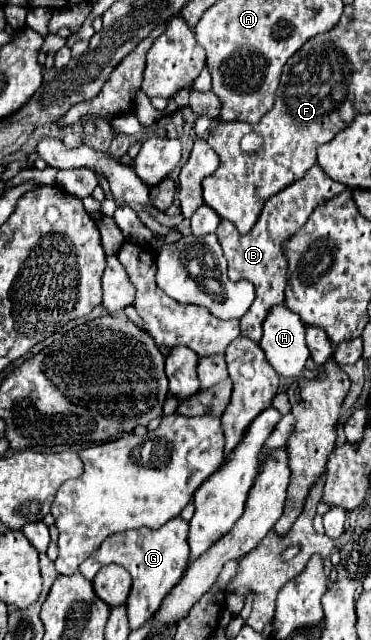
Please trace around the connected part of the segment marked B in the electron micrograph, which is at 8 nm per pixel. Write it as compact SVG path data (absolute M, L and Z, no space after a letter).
M313 165L305 173L303 179L287 185L277 195L273 195L265 201L259 221L247 235L239 235L237 227L231 221L221 219L221 223L217 227L217 237L221 241L221 247L223 247L227 263L229 263L229 279L233 283L251 281L255 285L255 293L257 293L249 311L241 317L241 335L245 335L253 341L261 339L261 323L263 323L265 315L269 313L269 309L273 305L283 303L283 291L287 285L287 271L289 271L287 255L285 255L287 241L299 229L305 227L305 223L309 221L309 215L313 213L315 207L323 205L325 201L337 197L343 191L345 191L345 185L327 177L319 165Z

